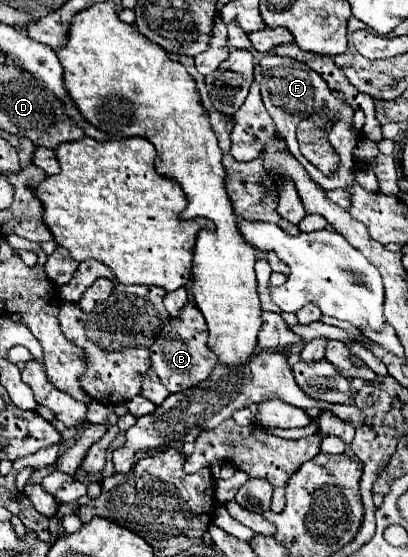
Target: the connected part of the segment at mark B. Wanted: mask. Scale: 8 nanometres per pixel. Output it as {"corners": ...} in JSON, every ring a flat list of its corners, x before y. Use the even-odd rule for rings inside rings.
{"corners":[[187,302,177,318,169,318,157,340,153,342,151,350,151,366,161,378,163,386,169,392,183,392,187,388,197,386,203,382,211,370,217,366,217,356,207,348,207,324,205,318,201,316,201,310]]}

